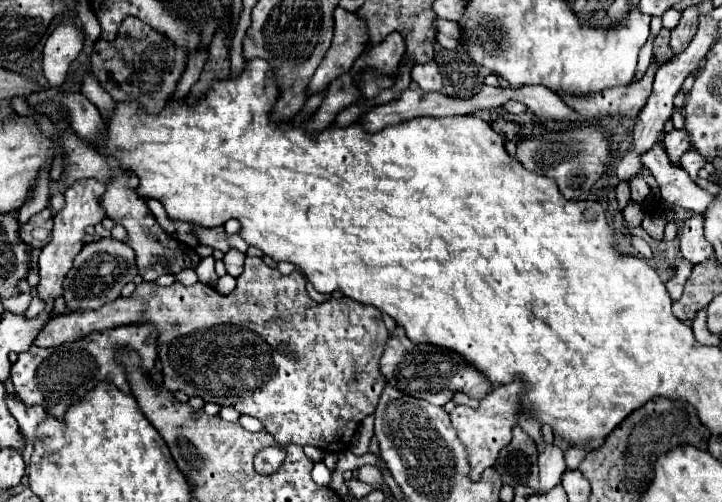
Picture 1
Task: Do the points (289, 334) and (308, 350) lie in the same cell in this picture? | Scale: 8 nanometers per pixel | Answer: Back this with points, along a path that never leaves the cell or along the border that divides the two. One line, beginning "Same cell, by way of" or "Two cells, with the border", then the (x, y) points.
Same cell, by way of (300, 345)

